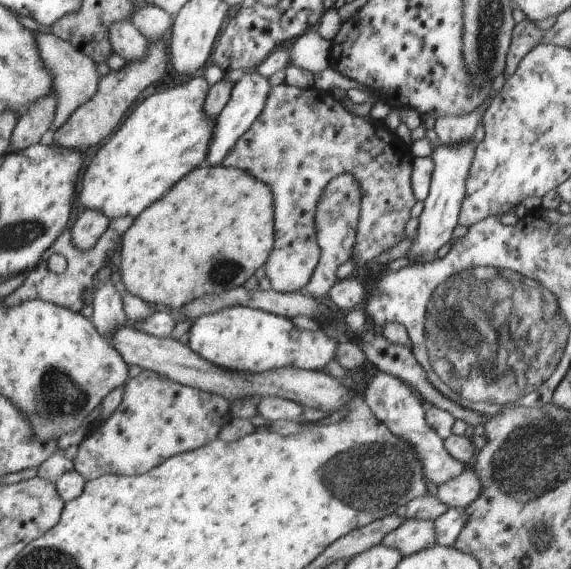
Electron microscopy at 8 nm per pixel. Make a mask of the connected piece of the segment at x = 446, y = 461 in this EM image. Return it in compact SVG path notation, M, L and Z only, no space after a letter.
M380 371L370 379L364 399L378 422L382 422L394 436L406 440L414 448L416 458L422 465L422 474L424 474L425 480L429 480L439 487L452 478L458 478L458 475L464 472L465 465L450 456L443 439L428 426L425 421L427 405L409 384L402 382L396 376L390 376L390 374Z

